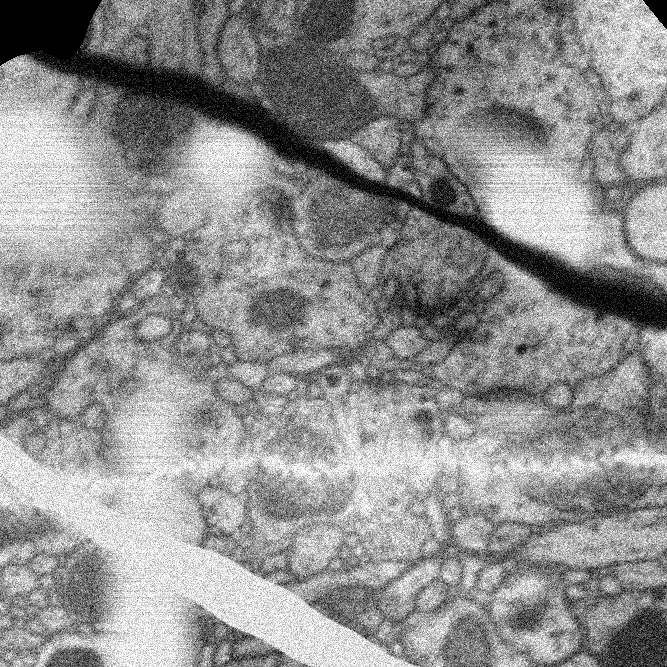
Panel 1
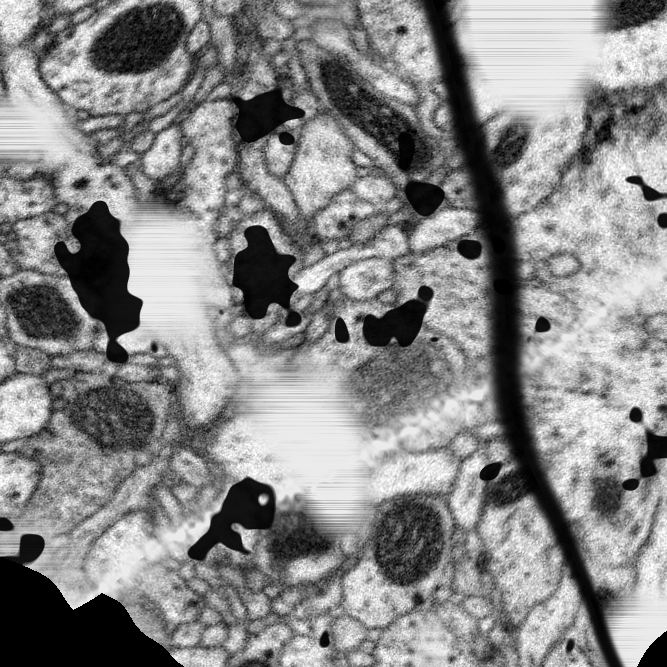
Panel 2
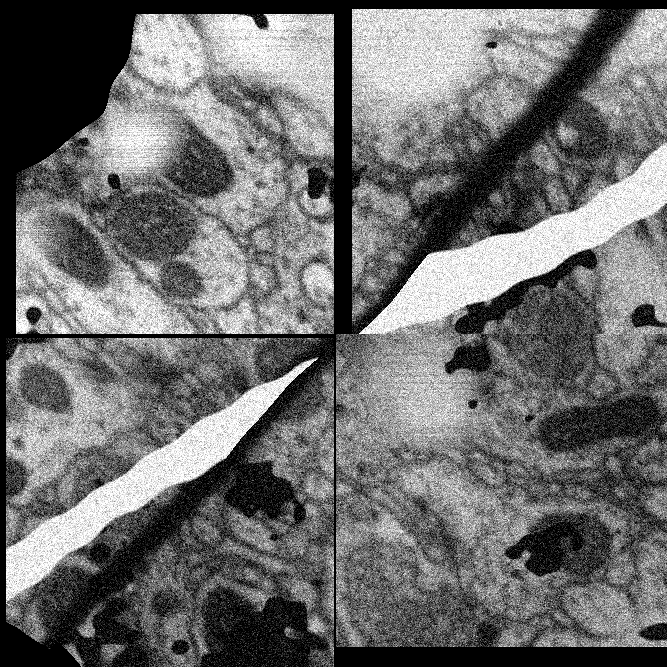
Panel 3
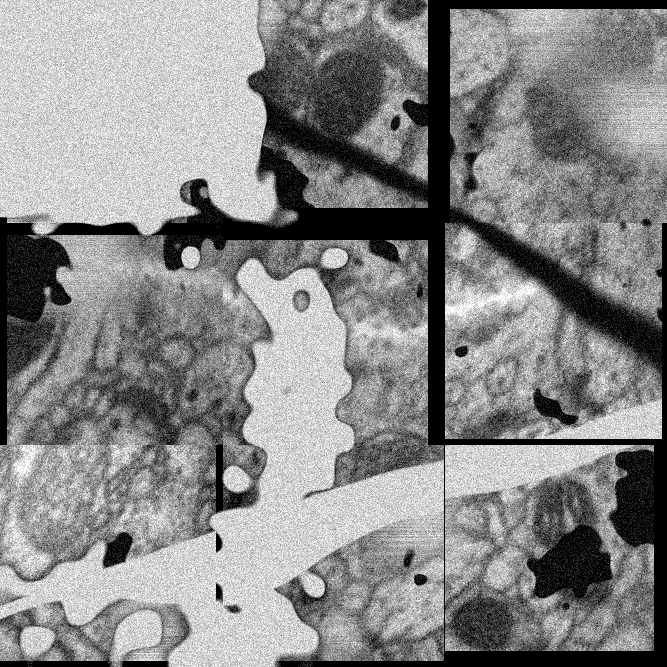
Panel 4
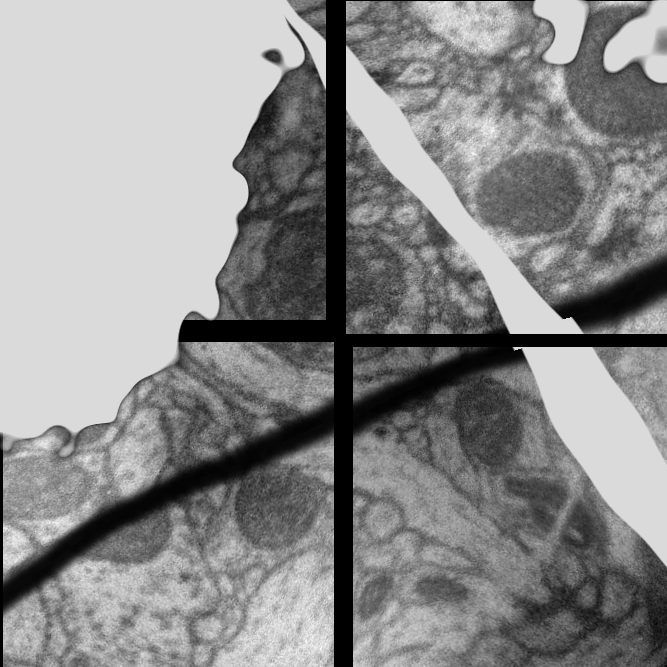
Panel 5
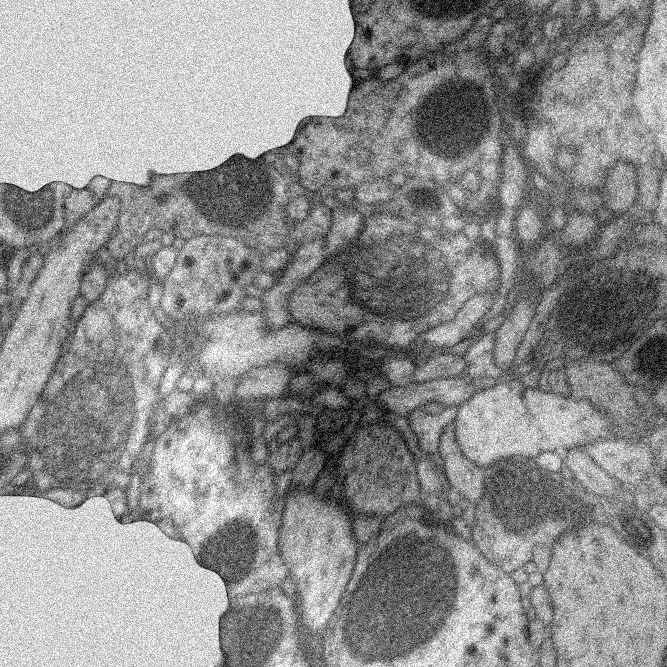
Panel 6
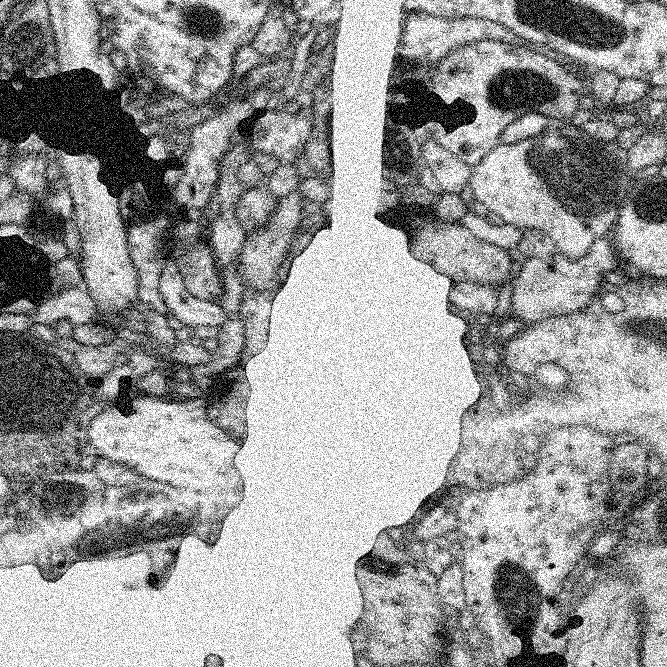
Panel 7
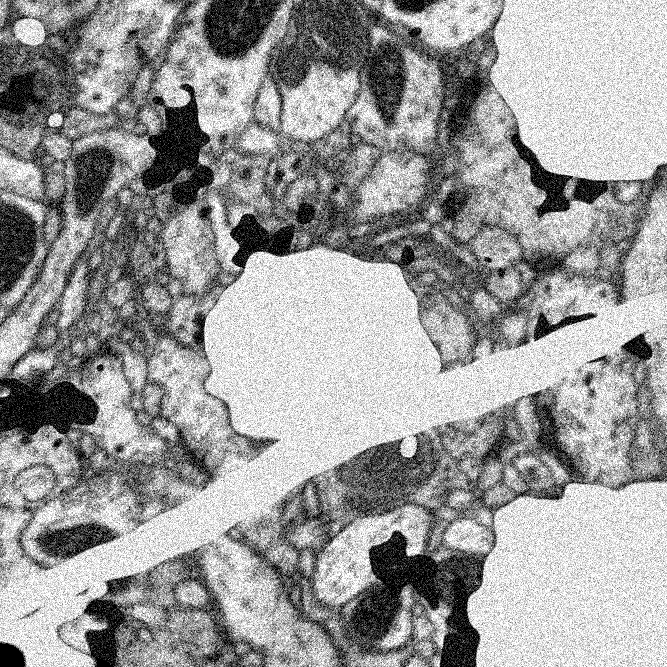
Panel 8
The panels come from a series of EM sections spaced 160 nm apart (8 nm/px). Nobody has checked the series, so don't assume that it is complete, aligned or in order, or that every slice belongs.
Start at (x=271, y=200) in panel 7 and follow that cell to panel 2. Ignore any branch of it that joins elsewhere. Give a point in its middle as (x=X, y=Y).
(x=278, y=150)

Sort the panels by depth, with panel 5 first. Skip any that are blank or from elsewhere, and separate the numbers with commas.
5, 6, 1, 3, 4, 8, 2, 7

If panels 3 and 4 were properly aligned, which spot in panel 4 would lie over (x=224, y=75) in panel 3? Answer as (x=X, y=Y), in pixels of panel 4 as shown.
(x=485, y=96)

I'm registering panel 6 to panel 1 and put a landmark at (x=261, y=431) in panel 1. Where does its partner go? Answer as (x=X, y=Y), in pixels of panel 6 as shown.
(x=300, y=197)

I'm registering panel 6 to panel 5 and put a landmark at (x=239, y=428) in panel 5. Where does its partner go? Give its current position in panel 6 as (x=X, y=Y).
(x=393, y=401)

